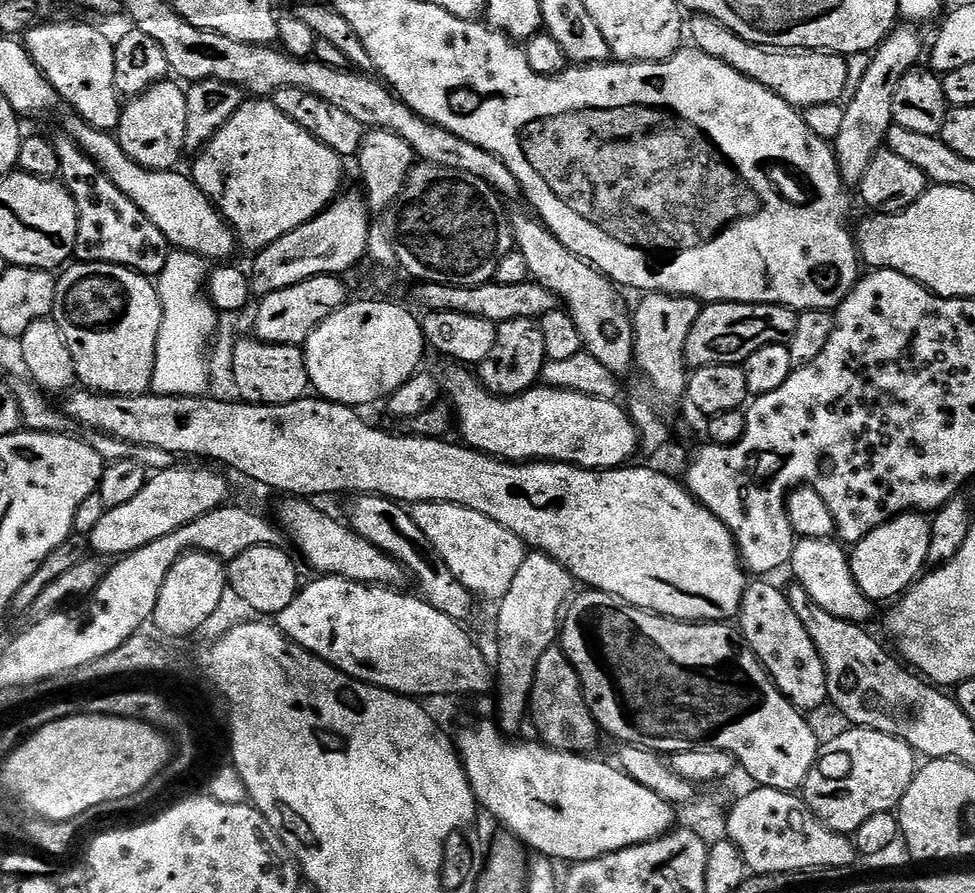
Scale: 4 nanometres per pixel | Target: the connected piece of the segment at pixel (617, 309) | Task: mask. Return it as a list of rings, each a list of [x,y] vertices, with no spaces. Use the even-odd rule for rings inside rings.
[[[513,215],[511,222],[512,239],[522,258],[526,258],[531,279],[556,295],[574,326],[578,326],[578,334],[584,343],[583,351],[598,358],[606,370],[617,374],[631,373],[634,368],[632,317],[630,308],[624,305],[620,297],[621,289],[597,268],[578,258],[578,254],[566,250],[566,246],[562,246],[562,242],[558,242],[558,238],[554,238],[554,234],[539,219],[528,216]]]

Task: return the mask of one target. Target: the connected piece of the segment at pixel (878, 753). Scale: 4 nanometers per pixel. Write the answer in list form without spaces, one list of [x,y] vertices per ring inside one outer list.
[[[855,726],[847,729],[841,736],[836,736],[832,741],[823,745],[820,757],[810,770],[802,789],[802,795],[808,809],[828,827],[831,832],[855,834],[858,826],[866,822],[866,818],[874,818],[874,814],[891,812],[899,809],[902,798],[916,777],[918,767],[918,753],[909,746],[902,736],[891,736],[873,728],[858,728]]]

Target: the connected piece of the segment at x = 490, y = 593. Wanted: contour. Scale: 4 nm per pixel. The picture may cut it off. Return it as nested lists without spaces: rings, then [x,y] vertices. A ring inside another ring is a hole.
[[[420,503],[413,505],[410,511],[415,524],[426,534],[440,560],[467,589],[479,597],[492,599],[492,602],[498,602],[505,596],[528,553],[527,545],[513,531],[478,511],[452,503]]]

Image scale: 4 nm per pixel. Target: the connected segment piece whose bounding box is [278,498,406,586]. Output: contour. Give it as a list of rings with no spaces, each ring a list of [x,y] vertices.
[[[288,498],[280,508],[278,524],[290,539],[296,543],[298,551],[304,555],[304,560],[313,568],[313,573],[325,576],[341,576],[359,584],[378,584],[381,586],[399,585],[400,579],[405,579],[404,567],[386,555],[378,546],[366,542],[358,533],[352,531],[347,523],[335,520],[315,508],[315,503],[304,498]]]

